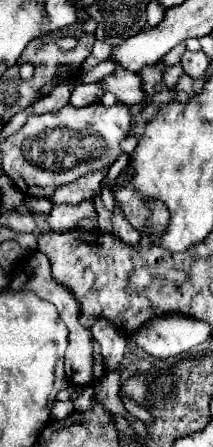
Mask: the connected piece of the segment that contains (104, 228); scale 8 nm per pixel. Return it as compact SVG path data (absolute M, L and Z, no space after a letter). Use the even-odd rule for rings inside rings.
M100 194L94 196L94 204L96 204L96 212L98 214L98 231L102 234L111 234L112 233L112 211L106 209L103 205L103 202L100 202Z

